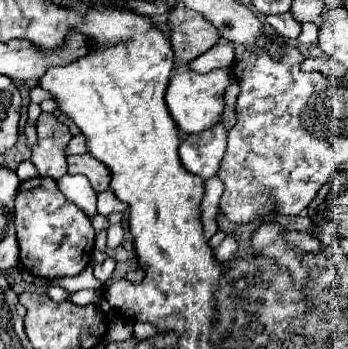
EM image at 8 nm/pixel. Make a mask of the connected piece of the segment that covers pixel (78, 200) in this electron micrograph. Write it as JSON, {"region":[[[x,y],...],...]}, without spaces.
{"region":[[[66,174],[58,180],[58,188],[66,196],[66,200],[70,200],[78,208],[82,208],[86,212],[86,216],[96,214],[96,192],[90,186],[90,182],[86,180],[86,176]]]}

